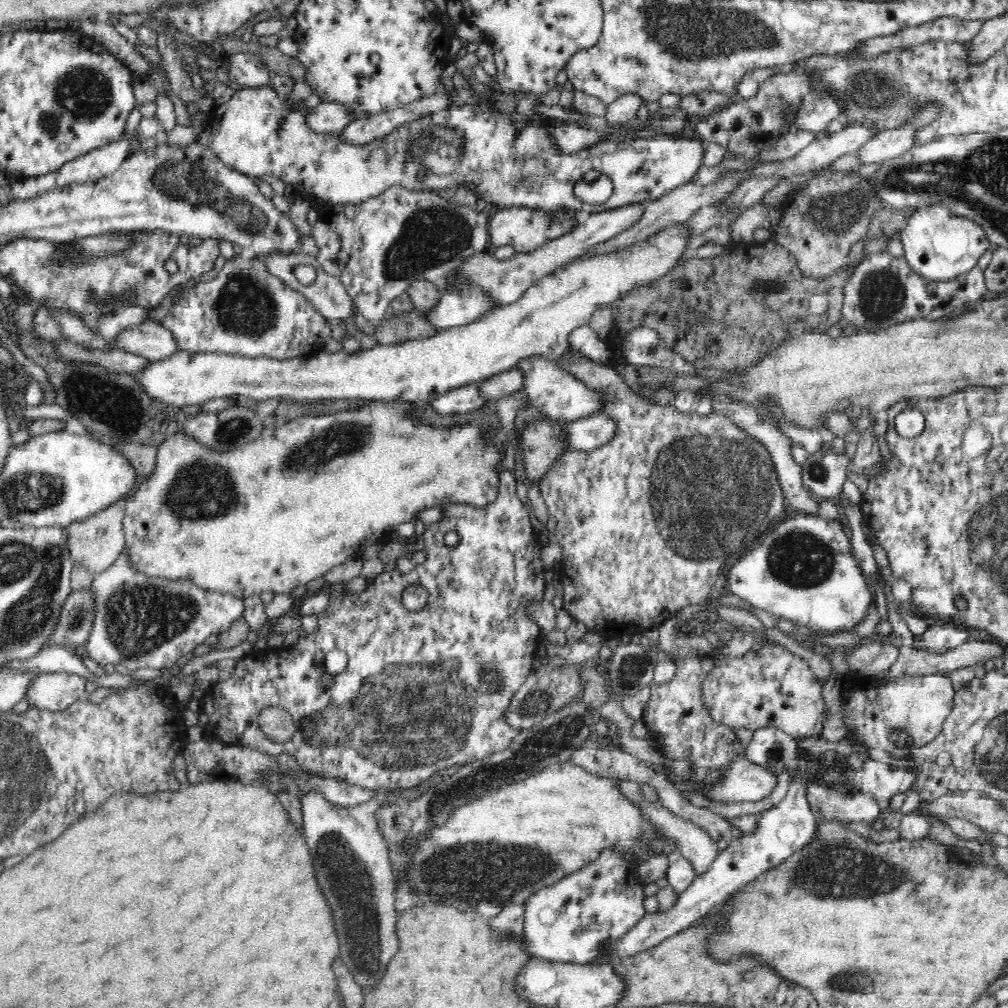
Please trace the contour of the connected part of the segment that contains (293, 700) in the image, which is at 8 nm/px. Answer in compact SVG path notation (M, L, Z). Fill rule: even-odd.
M509 471L500 475L499 493L490 504L483 507L472 507L468 506L468 503L446 503L439 507L442 511L441 520L426 526L424 534L422 534L422 540L426 542L426 554L428 556L426 556L426 562L416 566L418 572L414 570L414 572L409 571L403 575L398 570L386 571L386 574L382 572L382 574L371 578L369 586L362 596L348 598L348 595L344 595L344 598L333 598L329 601L327 609L318 615L318 622L312 633L308 633L305 637L299 637L298 642L290 647L283 645L276 649L269 647L265 649L254 648L249 656L237 661L235 669L228 679L209 686L201 698L201 712L204 712L210 719L209 723L203 728L204 738L206 740L224 741L230 745L247 747L254 751L266 752L268 755L274 754L279 749L296 758L298 765L302 767L302 771L312 772L312 775L318 775L322 779L345 778L353 784L375 788L375 790L389 795L404 794L406 790L420 788L422 783L428 782L432 778L453 777L466 763L483 760L497 751L509 748L514 736L518 736L522 730L513 730L501 714L504 709L508 708L513 693L524 684L525 678L532 672L532 661L537 657L538 648L544 642L541 638L542 629L534 623L534 619L528 613L528 602L540 602L540 600L543 600L542 596L544 596L546 584L544 573L548 569L542 563L541 550L543 545L540 543L538 531L534 527L533 514L516 495L516 479ZM450 530L456 530L460 534L461 540L457 546L449 547L444 543L444 536ZM404 582L406 582L406 586L408 584L420 584L428 590L430 598L428 598L428 604L426 604L424 610L408 612L404 606L400 606L400 594L404 592ZM332 650L344 650L348 657L348 664L344 672L332 675L332 686L324 689L320 687L318 678L326 673L324 656ZM268 707L283 708L292 715L294 725L296 725L296 732L280 748L277 748L274 742L266 737L256 724L262 709Z

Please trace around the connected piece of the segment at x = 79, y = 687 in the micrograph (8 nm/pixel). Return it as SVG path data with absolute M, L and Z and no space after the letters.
M42 673L30 684L25 699L30 708L68 708L73 702L86 696L83 682L77 674Z

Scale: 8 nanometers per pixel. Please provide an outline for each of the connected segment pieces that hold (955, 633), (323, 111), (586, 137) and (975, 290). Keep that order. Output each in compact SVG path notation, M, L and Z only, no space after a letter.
M946 618L941 619L944 619L946 622L941 625L927 624L928 629L926 632L915 638L914 646L917 649L926 649L930 653L941 654L945 653L947 650L955 649L957 646L966 642L968 628L964 628L963 626L962 628L954 626L954 620L946 620Z
M320 102L313 108L308 123L316 132L339 133L356 120L353 112L339 102Z
M567 122L565 125L554 128L551 138L559 152L572 154L572 152L588 149L598 144L600 140L604 140L604 135L584 128L580 123Z
M874 252L863 258L845 285L840 317L864 332L884 331L915 319L939 320L967 302L978 302L986 292L984 274L978 265L950 281L933 282L914 273L904 257Z

